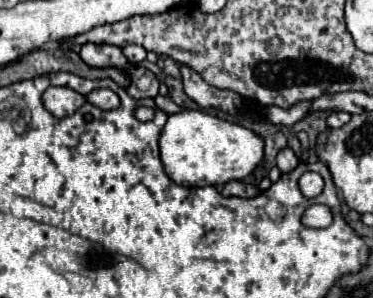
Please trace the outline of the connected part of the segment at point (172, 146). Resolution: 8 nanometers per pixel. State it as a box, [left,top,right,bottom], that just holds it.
[159,109,265,187]

